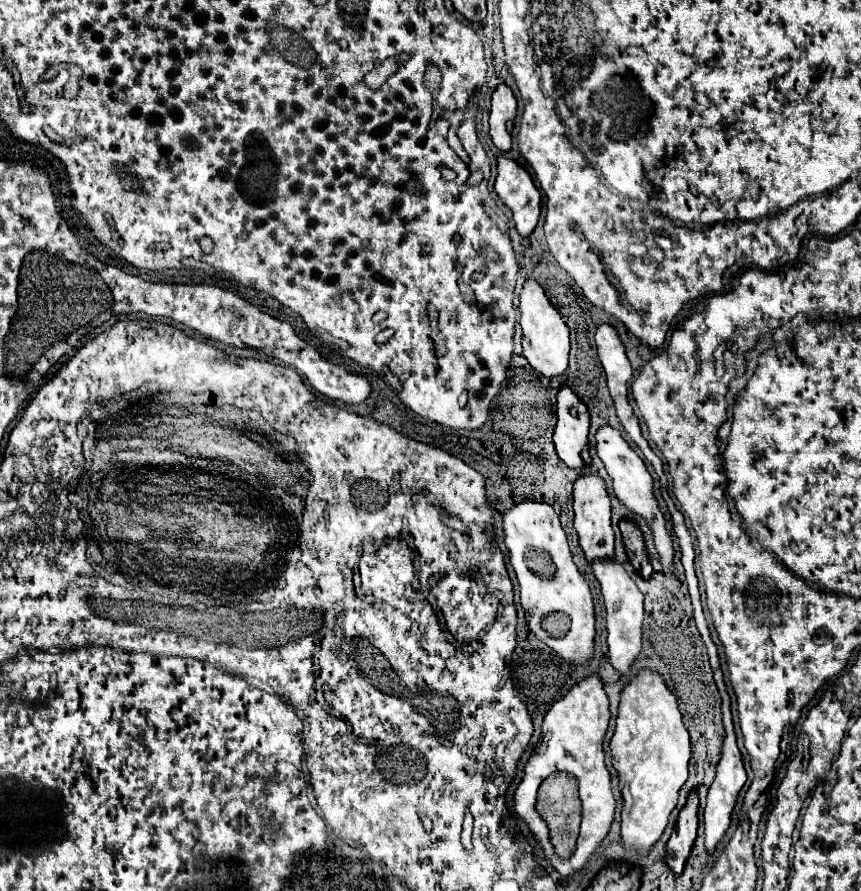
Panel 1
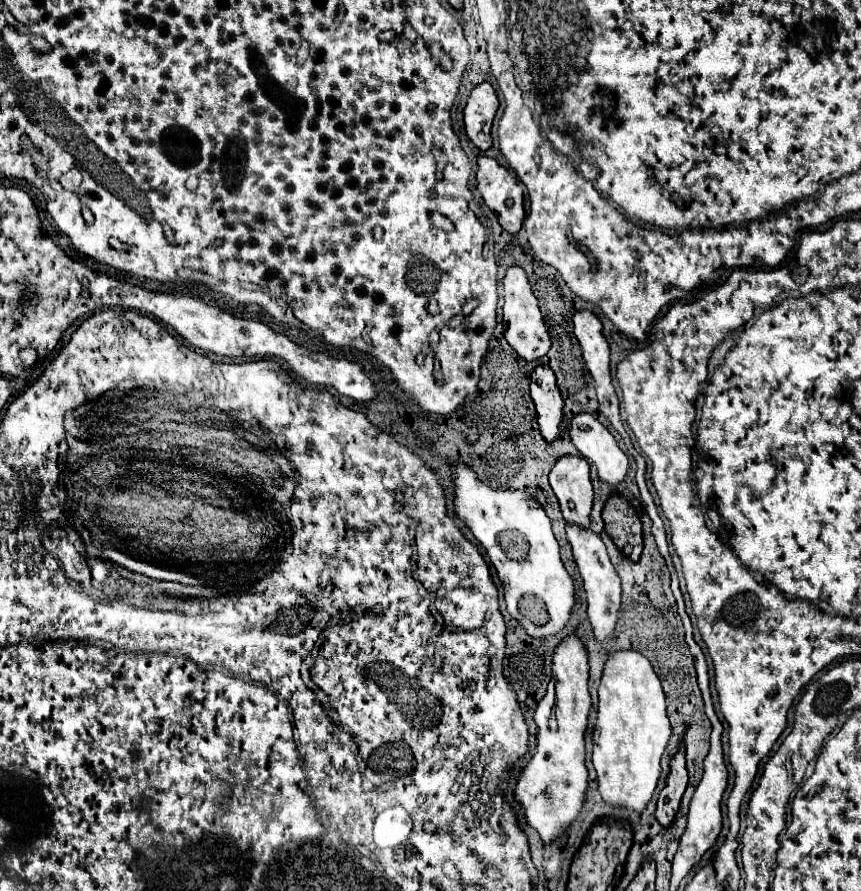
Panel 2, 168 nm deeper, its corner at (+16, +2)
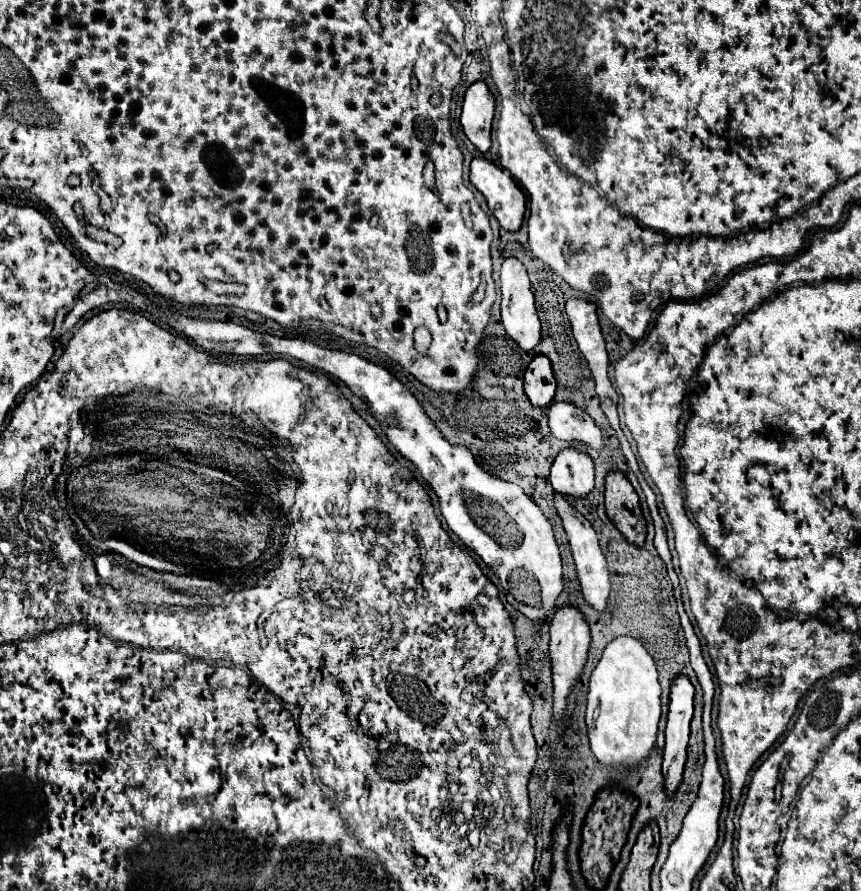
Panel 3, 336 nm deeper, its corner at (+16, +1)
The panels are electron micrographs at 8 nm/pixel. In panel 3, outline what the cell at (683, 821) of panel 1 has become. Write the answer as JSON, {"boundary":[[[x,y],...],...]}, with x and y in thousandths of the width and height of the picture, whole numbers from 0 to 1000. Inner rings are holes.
{"boundary":[[[785,758],[778,769],[778,791],[771,818],[774,836],[771,836],[769,865],[776,890],[783,890],[792,877],[799,825],[801,825],[801,807],[804,807],[804,785],[806,785],[806,771],[801,762],[797,758]]]}

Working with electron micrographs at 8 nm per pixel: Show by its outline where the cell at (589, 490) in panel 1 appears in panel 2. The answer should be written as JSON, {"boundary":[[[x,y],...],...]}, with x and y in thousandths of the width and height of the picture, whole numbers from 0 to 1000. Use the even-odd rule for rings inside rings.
{"boundary":[[[671,512],[648,514],[639,530],[639,545],[650,563],[655,584],[671,593],[683,593],[690,557],[683,519]]]}

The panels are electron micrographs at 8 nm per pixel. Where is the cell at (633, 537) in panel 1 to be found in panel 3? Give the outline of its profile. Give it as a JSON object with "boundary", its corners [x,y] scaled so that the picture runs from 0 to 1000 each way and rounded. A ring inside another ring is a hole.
{"boundary":[[[708,529],[704,533],[704,576],[734,612],[748,612],[750,585],[741,556],[720,529]]]}

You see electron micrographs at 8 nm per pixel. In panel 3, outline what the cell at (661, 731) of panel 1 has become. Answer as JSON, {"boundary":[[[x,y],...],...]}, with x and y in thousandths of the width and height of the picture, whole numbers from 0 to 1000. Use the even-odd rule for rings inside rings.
{"boundary":[[[715,715],[704,724],[683,769],[681,814],[690,847],[704,859],[720,856],[722,863],[743,856],[762,834],[767,807],[767,767],[760,740],[741,717]]]}

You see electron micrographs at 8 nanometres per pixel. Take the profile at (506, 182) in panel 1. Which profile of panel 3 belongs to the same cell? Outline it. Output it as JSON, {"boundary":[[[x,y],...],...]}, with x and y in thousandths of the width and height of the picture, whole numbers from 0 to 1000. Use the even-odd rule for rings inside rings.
{"boundary":[[[553,176],[546,185],[546,203],[564,221],[581,255],[588,259],[602,259],[609,248],[611,219],[595,196],[562,176]]]}

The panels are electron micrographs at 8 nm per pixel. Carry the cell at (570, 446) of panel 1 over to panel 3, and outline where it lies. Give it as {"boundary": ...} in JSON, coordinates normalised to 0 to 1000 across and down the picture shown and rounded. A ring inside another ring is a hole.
{"boundary":[[[623,398],[609,419],[609,439],[620,457],[632,457],[643,448],[646,425],[636,401]]]}

